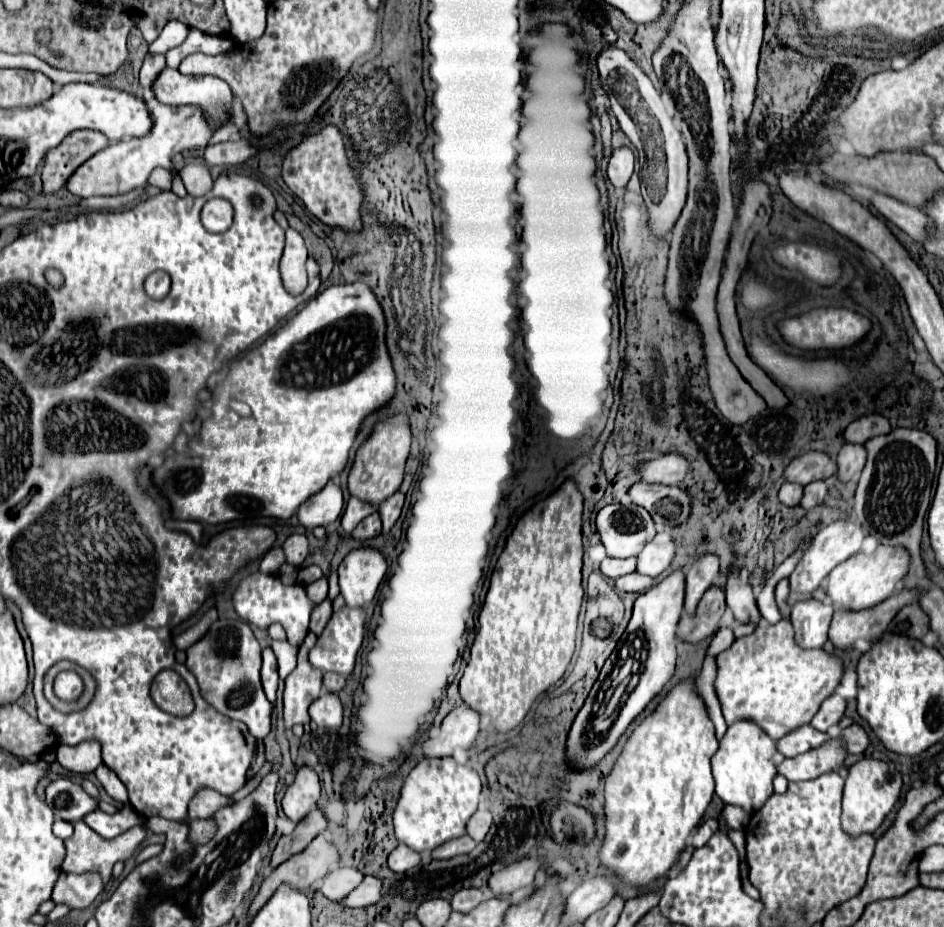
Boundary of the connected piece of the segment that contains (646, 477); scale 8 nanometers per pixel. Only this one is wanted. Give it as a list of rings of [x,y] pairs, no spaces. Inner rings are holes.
[[[664,454],[656,460],[640,464],[638,470],[644,482],[658,482],[666,486],[680,484],[690,472],[688,460],[682,454]]]

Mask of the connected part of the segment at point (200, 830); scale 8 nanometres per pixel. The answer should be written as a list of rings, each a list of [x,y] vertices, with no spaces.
[[[196,820],[190,824],[190,828],[192,828],[192,838],[196,842],[206,842],[214,834],[214,826],[210,820]]]

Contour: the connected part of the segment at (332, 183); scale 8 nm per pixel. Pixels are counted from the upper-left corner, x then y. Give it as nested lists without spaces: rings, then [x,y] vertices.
[[[326,126],[322,132],[304,138],[282,164],[282,178],[288,188],[306,204],[306,208],[324,224],[340,226],[344,230],[360,228],[362,190],[356,176],[348,168],[342,134],[336,126]]]

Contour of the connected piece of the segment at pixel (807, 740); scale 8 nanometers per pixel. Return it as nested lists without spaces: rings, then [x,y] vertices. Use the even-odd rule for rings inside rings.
[[[806,724],[806,726],[800,726],[798,730],[786,734],[782,740],[776,742],[776,746],[778,746],[778,750],[780,750],[786,758],[794,758],[794,756],[804,754],[804,752],[808,752],[808,750],[812,750],[812,748],[824,746],[828,740],[832,740],[830,734],[818,732],[818,730],[814,730],[810,724]]]

